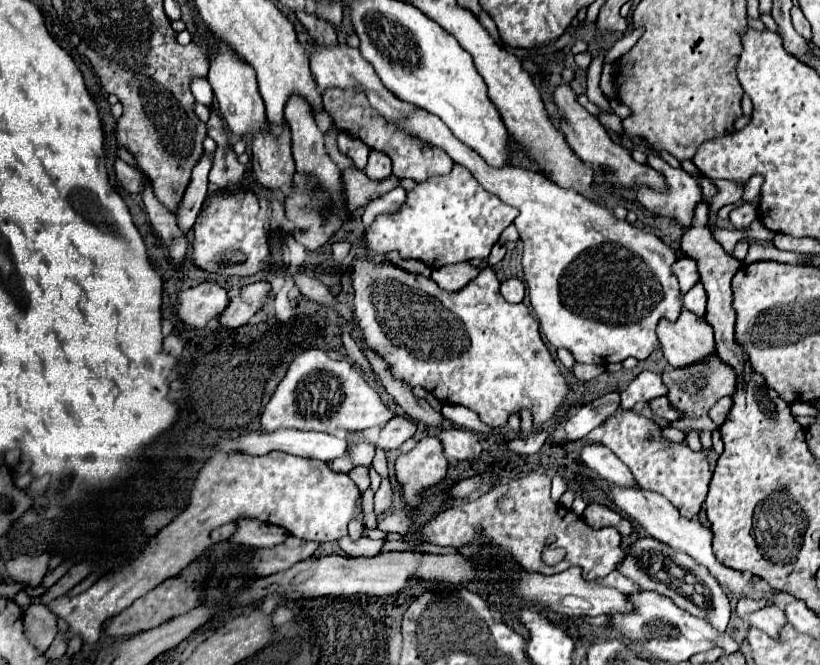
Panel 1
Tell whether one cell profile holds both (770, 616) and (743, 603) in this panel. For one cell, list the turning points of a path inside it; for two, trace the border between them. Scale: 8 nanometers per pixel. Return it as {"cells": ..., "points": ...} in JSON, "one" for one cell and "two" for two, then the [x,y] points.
{"cells":"two","points":[[748,618],[750,614],[753,614],[754,612],[757,612],[758,610],[765,608],[767,605]]}

